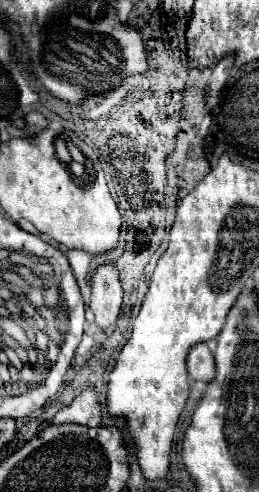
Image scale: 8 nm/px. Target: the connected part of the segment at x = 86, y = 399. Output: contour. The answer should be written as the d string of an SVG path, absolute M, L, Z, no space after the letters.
M90 387L86 391L82 391L78 397L74 397L74 401L60 409L54 415L56 425L60 423L80 423L86 427L98 427L102 423L102 403L98 393Z

